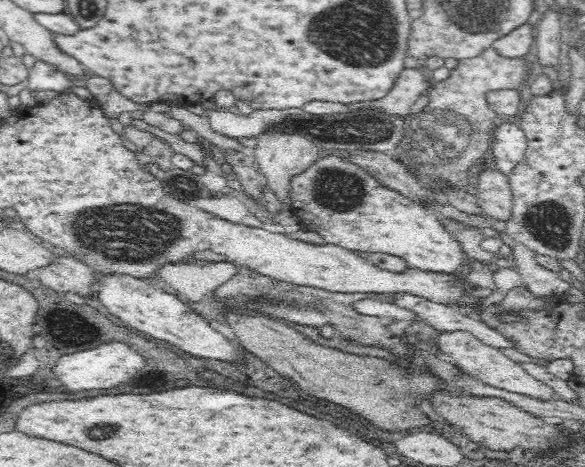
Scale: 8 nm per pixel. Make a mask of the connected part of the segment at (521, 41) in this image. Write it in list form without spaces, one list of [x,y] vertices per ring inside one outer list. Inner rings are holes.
[[[529,22],[515,26],[493,43],[494,49],[504,57],[530,56],[534,44],[534,30]]]

